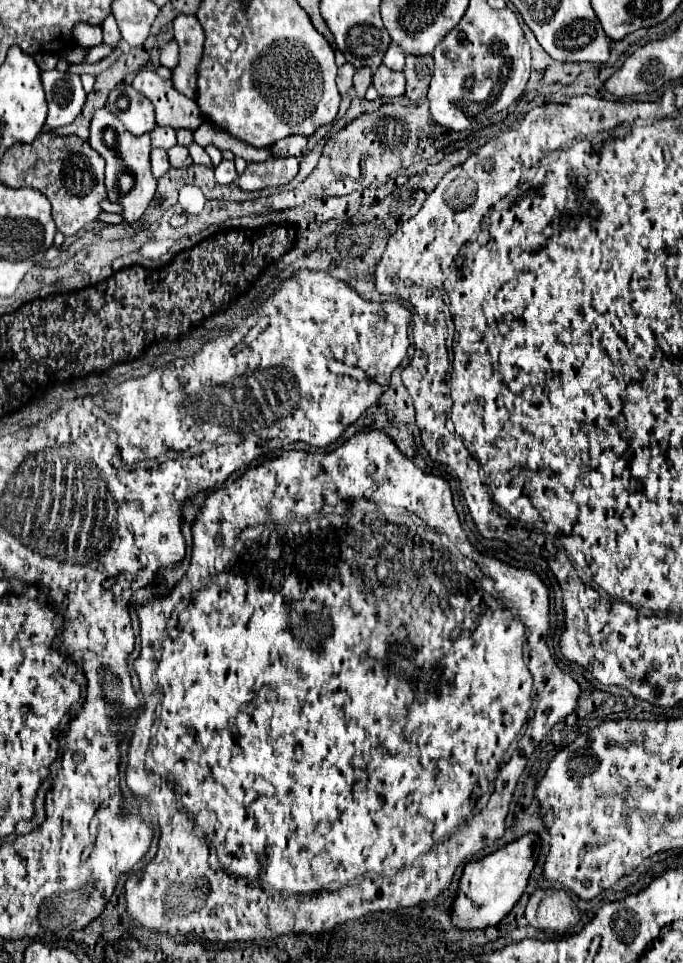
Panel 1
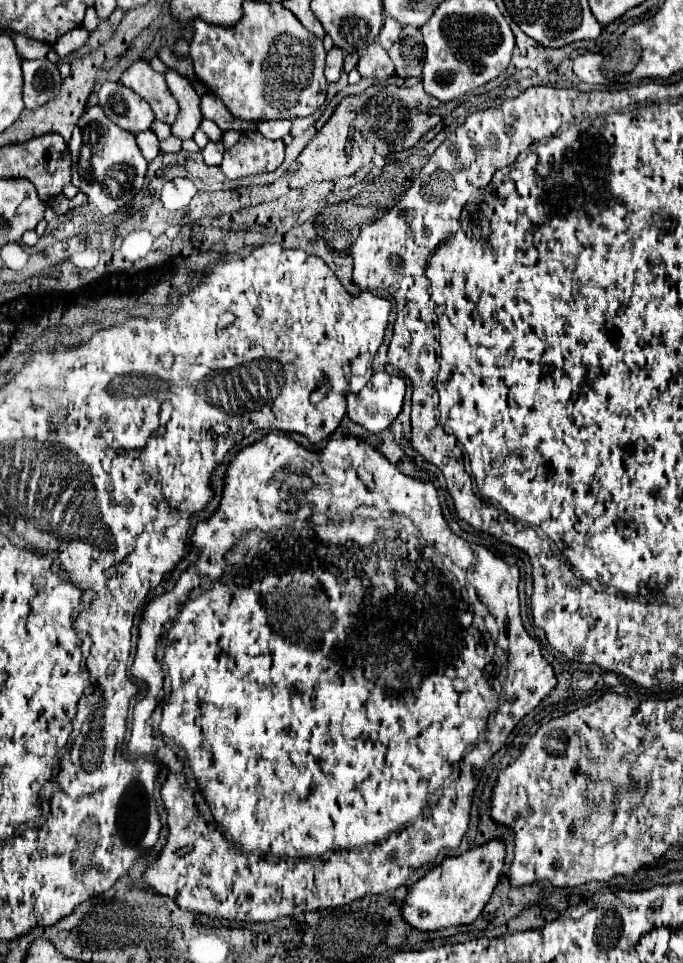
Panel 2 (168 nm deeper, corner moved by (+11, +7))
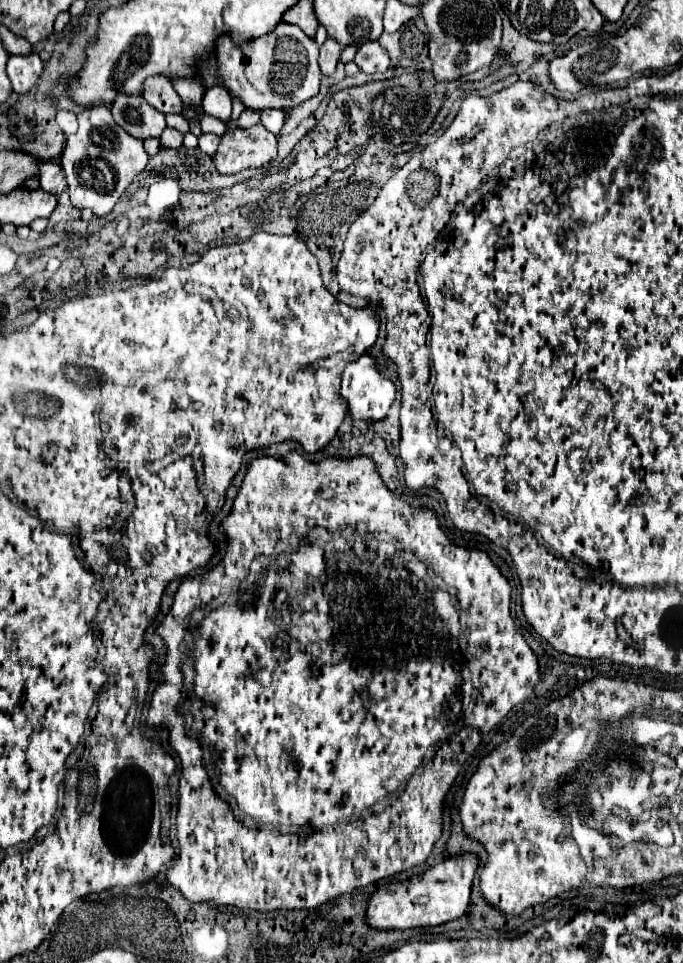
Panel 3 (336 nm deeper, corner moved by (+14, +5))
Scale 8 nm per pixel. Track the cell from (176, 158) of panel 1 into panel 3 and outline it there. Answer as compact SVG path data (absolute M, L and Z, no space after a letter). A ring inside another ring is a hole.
M166 128L160 136L160 142L164 148L180 148L182 146L182 132L174 130L174 128Z

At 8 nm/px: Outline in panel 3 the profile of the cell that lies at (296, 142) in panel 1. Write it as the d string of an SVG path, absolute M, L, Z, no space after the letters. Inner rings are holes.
M262 110L260 114L262 114L260 120L262 120L264 128L272 134L278 134L280 128L284 126L284 112L280 112L280 110Z

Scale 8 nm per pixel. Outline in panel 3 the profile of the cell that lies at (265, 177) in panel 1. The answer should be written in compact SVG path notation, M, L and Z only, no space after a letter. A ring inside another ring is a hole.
M256 124L252 128L236 128L222 136L214 164L220 174L236 174L248 168L270 166L278 154L278 140L274 134Z

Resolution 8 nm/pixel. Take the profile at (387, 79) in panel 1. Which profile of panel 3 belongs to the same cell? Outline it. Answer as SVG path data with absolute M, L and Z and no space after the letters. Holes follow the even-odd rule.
M366 42L364 46L360 46L354 62L366 74L382 74L390 68L388 52L378 42Z

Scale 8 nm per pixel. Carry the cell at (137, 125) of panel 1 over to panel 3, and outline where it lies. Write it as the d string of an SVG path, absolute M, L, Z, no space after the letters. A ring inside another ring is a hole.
M116 94L110 112L116 124L138 140L160 138L162 130L166 128L164 114L160 114L154 106L148 106L148 102L144 102L140 96Z

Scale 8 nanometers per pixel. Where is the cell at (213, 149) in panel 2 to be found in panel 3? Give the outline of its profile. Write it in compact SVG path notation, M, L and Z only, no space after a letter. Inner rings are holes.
M202 134L200 138L198 138L198 146L200 146L200 150L204 152L204 154L208 154L208 156L214 156L216 154L216 150L218 150L218 144L220 144L220 136L216 136L216 134Z

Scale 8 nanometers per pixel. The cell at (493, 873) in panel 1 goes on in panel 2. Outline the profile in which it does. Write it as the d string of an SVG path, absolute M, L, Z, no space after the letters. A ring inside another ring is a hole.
M489 840L459 856L447 856L439 866L421 876L401 902L401 914L407 924L417 930L439 930L449 926L471 924L479 918L483 906L491 898L503 870L503 844Z

